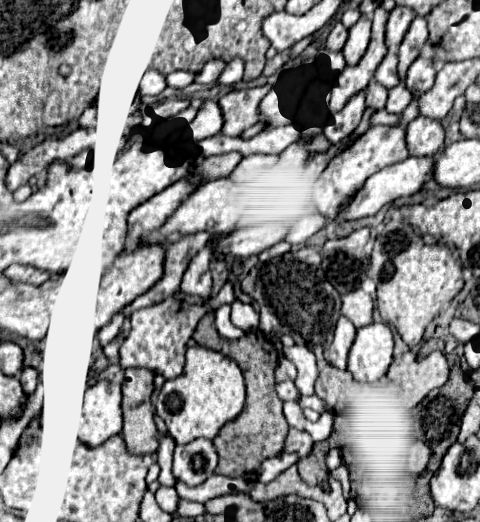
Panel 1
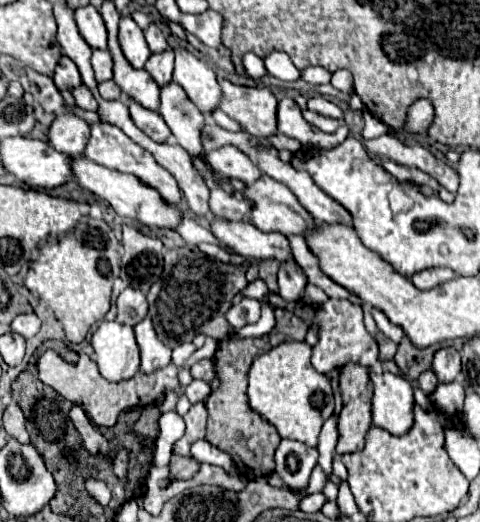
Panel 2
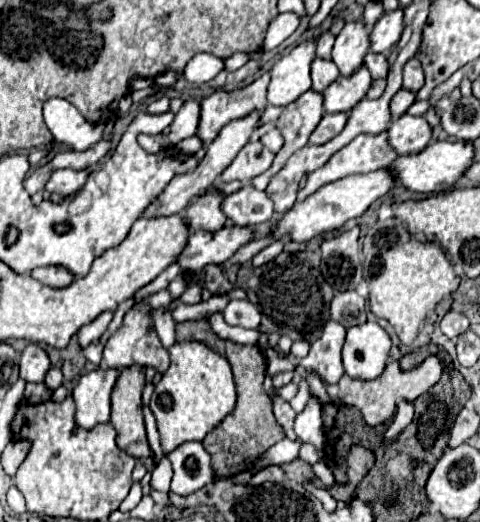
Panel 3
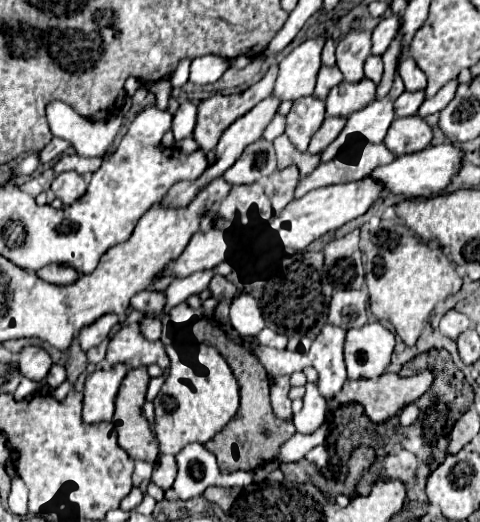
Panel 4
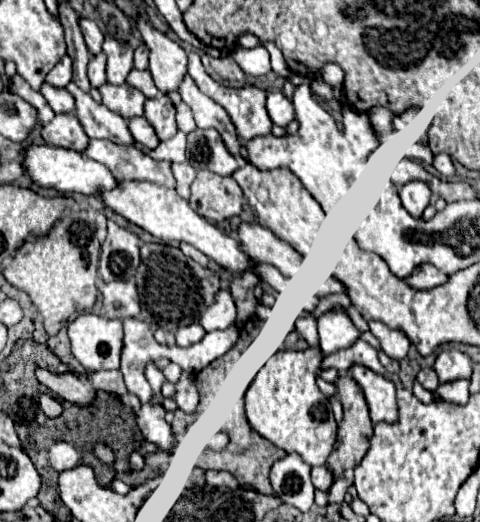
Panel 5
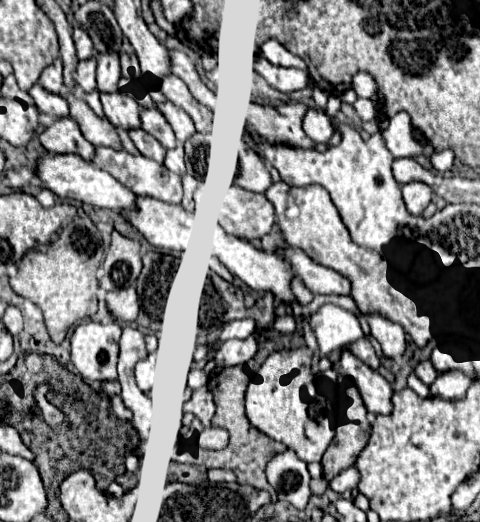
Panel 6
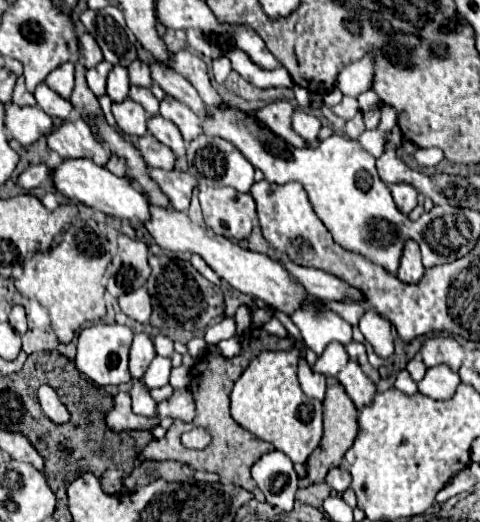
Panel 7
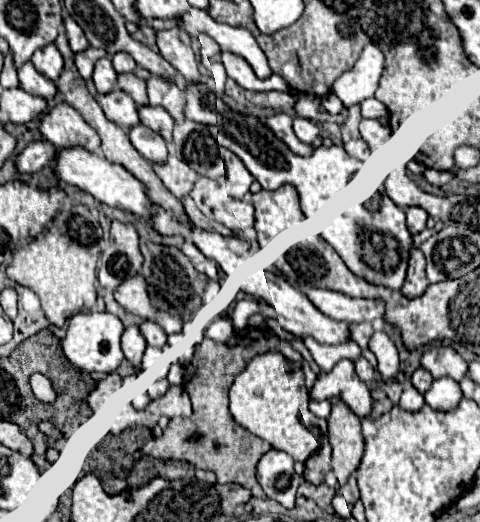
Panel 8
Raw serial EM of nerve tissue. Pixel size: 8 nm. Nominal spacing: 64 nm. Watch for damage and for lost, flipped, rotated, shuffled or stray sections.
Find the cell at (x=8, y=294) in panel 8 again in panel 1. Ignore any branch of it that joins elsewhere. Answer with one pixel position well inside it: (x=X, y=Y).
(x=465, y=330)

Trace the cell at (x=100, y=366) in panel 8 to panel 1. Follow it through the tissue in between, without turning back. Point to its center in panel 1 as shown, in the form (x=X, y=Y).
(x=371, y=356)

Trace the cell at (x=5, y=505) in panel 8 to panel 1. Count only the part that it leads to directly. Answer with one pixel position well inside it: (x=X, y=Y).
(x=459, y=485)

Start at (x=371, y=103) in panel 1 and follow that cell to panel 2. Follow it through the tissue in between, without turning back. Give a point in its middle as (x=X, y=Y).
(x=107, y=90)

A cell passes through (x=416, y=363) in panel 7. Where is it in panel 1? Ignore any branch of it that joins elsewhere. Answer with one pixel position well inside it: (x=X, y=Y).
(x=29, y=377)

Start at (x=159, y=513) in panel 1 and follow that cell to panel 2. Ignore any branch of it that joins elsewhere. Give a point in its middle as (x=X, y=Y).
(x=345, y=500)

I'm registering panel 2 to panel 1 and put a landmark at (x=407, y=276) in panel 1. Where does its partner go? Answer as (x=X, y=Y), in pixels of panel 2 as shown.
(x=85, y=272)

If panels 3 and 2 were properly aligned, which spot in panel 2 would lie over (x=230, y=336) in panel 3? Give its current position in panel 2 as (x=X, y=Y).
(x=249, y=336)

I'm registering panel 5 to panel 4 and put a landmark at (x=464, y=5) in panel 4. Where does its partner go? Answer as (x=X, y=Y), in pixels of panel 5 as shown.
(x=9, y=1)

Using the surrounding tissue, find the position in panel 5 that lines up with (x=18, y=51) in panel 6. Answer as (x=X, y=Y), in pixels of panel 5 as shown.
(x=24, y=49)

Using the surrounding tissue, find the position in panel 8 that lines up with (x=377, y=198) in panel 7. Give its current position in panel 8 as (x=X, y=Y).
(x=388, y=217)

